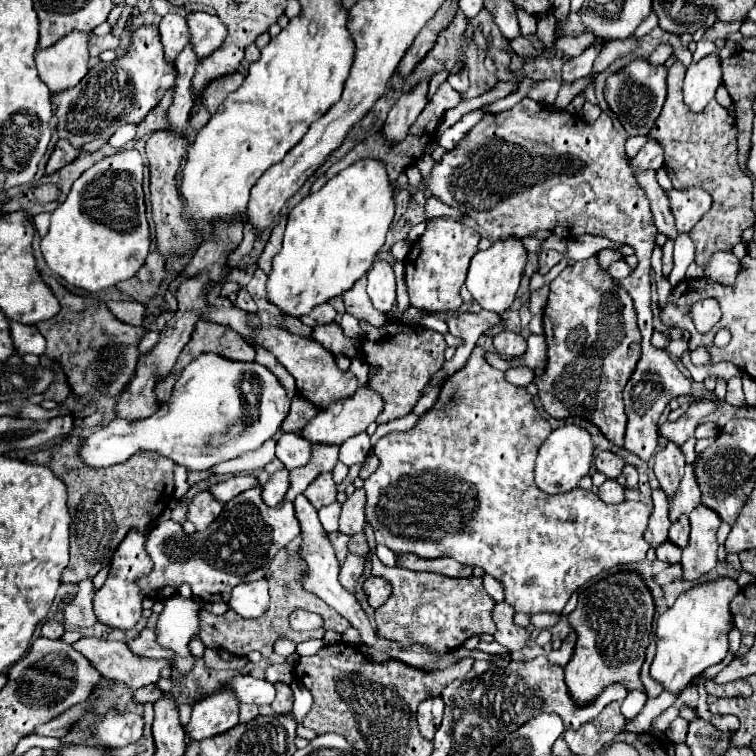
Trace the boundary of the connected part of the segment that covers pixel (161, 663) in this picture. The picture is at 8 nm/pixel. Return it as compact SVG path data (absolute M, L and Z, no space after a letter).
M82 638L72 647L82 652L100 672L110 680L128 684L132 690L158 682L162 668L170 666L168 660L148 660L134 656L124 642L102 640L102 638Z

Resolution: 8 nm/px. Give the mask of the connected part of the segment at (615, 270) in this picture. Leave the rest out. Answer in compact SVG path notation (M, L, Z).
M624 260L613 262L607 269L614 279L625 278L633 272L633 269Z

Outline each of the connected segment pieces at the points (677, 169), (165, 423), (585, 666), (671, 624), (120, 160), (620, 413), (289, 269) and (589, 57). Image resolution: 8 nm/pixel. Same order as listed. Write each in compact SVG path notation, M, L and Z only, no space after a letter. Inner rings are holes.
M676 62L668 68L668 96L664 108L650 130L648 138L656 140L664 148L664 170L676 188L702 188L712 196L712 208L704 218L688 232L696 244L696 262L700 266L712 256L712 252L732 250L740 242L740 234L754 224L752 204L752 180L738 168L736 158L736 124L726 108L718 102L710 102L702 112L692 112L682 100L682 80L686 66Z
M206 352L190 362L178 376L170 400L144 420L124 424L116 418L80 442L78 456L88 468L108 468L126 462L138 452L156 452L186 470L208 470L262 446L272 438L290 410L290 400L276 376L258 362L234 362ZM254 400L258 420L242 420L242 408Z
M618 572L582 588L578 608L568 616L578 634L578 642L572 660L564 668L568 694L576 706L594 702L600 692L614 682L624 684L628 692L646 692L640 682L640 666L650 642L652 616L652 596L644 580L634 572Z
M716 578L708 584L694 586L678 596L678 600L658 618L656 624L656 656L650 666L652 680L660 682L670 694L680 694L694 682L706 668L724 660L728 652L730 600L738 594L740 586L734 578Z
M118 150L118 154L96 162L72 184L66 200L52 212L48 234L40 242L42 256L54 274L64 278L72 286L84 288L88 292L100 292L132 278L138 272L150 248L150 230L144 212L142 172L144 164L136 150Z
M596 256L576 266L568 264L550 282L550 296L544 308L544 338L548 344L548 364L544 374L534 378L544 410L552 418L584 418L592 422L612 444L624 446L628 418L624 414L622 388L636 368L642 338L638 336L638 326L634 326L634 306L630 296L612 286L612 278L600 270Z
M362 160L342 170L322 190L292 208L282 250L274 256L268 274L266 300L278 306L280 314L302 318L312 308L342 296L370 270L392 218L394 192L386 168L378 160Z
M594 44L590 48L586 48L580 56L576 58L570 58L564 66L562 66L562 80L564 82L574 82L578 78L584 78L590 74L592 70L592 64L594 64L594 58L598 56L600 52L600 44Z

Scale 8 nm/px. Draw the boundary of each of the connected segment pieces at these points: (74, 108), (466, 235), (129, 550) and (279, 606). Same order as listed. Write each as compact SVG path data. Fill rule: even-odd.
M148 24L134 30L132 44L122 56L112 62L96 62L78 86L54 94L58 104L54 112L58 136L68 140L74 148L80 148L96 138L108 140L118 126L140 124L162 96L176 86L176 74L176 66L164 56L158 28Z
M434 218L426 224L424 234L410 246L406 264L406 286L410 302L416 308L426 308L428 312L450 312L458 310L462 304L460 286L466 280L470 258L478 252L480 234L454 218ZM452 306L452 308L438 308Z
M130 528L130 532L126 534L126 538L120 542L120 546L116 548L116 552L112 556L110 572L108 572L108 578L106 578L104 586L94 594L94 604L92 604L94 614L106 626L128 630L142 616L142 598L144 598L144 594L136 586L136 580L148 576L152 572L152 566L154 566L150 554L144 548L144 544L146 544L146 532Z
M294 538L294 542L290 542L288 546L278 550L278 554L274 556L274 560L270 564L270 570L266 572L266 580L272 586L272 604L270 604L270 608L268 608L268 612L264 616L260 616L256 620L246 620L246 618L242 618L242 616L232 612L232 610L228 610L222 616L214 616L214 614L210 614L206 610L200 612L200 620L202 620L200 640L208 648L214 648L214 650L224 648L224 650L228 650L234 656L246 656L252 650L258 650L264 658L268 658L272 654L274 642L278 638L288 638L294 644L300 644L300 642L306 642L310 638L322 638L324 630L336 630L336 632L342 634L350 626L350 622L344 620L344 616L338 616L338 612L334 612L334 608L330 608L324 600L318 600L318 596L298 588L298 544L300 542L302 540ZM296 608L320 614L324 618L324 628L322 630L314 630L314 632L294 632L290 628L290 624L288 624L288 616Z

